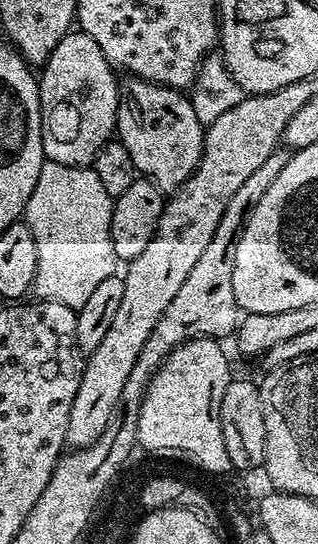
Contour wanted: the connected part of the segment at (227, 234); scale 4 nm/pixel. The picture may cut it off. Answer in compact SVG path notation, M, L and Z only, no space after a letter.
M276 151L269 155L269 159L245 183L241 183L241 188L233 199L225 207L221 215L221 221L217 223L217 229L213 231L213 239L209 247L205 247L201 259L197 259L193 271L189 271L189 276L185 278L185 283L181 283L181 291L173 295L173 301L163 313L163 318L159 320L156 327L159 333L167 333L167 337L175 337L178 345L192 337L214 337L224 339L236 332L241 321L241 310L237 299L233 295L233 267L235 266L235 244L239 242L239 233L243 229L243 222L257 207L261 195L269 191L269 183L277 179L281 167L285 167L288 154L283 151Z

